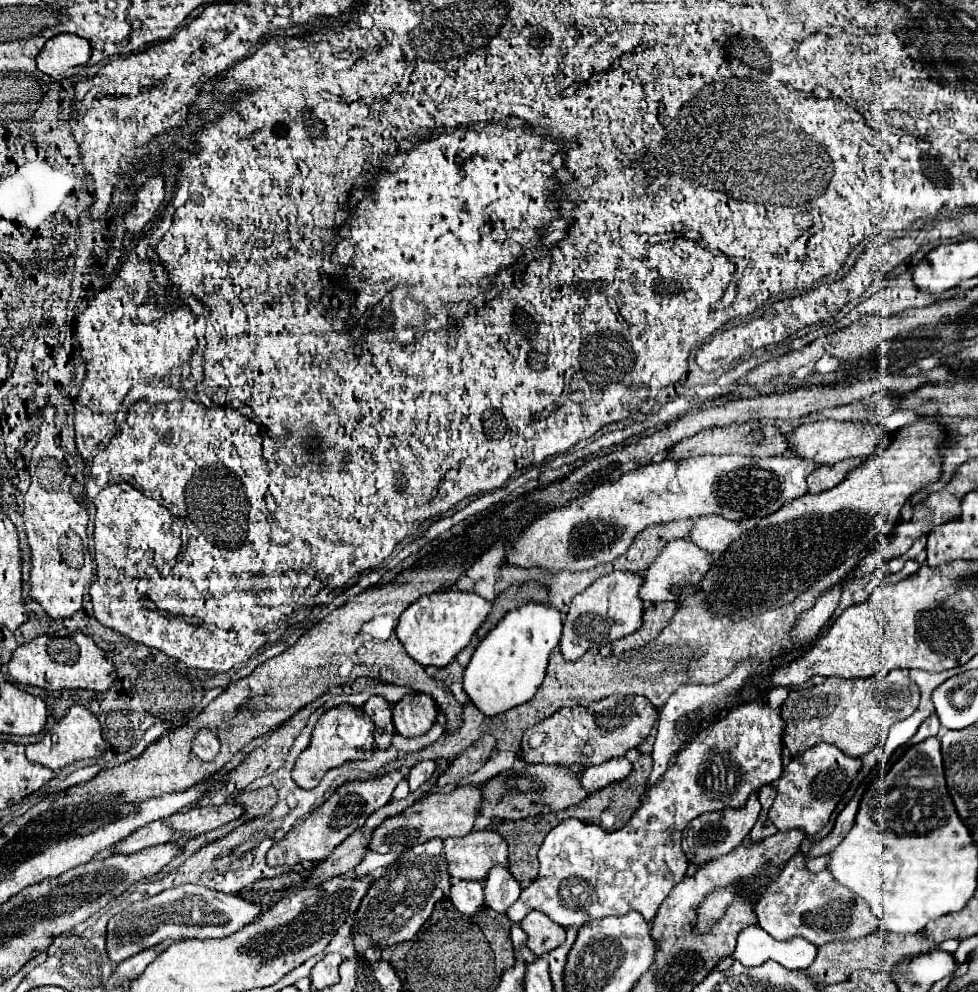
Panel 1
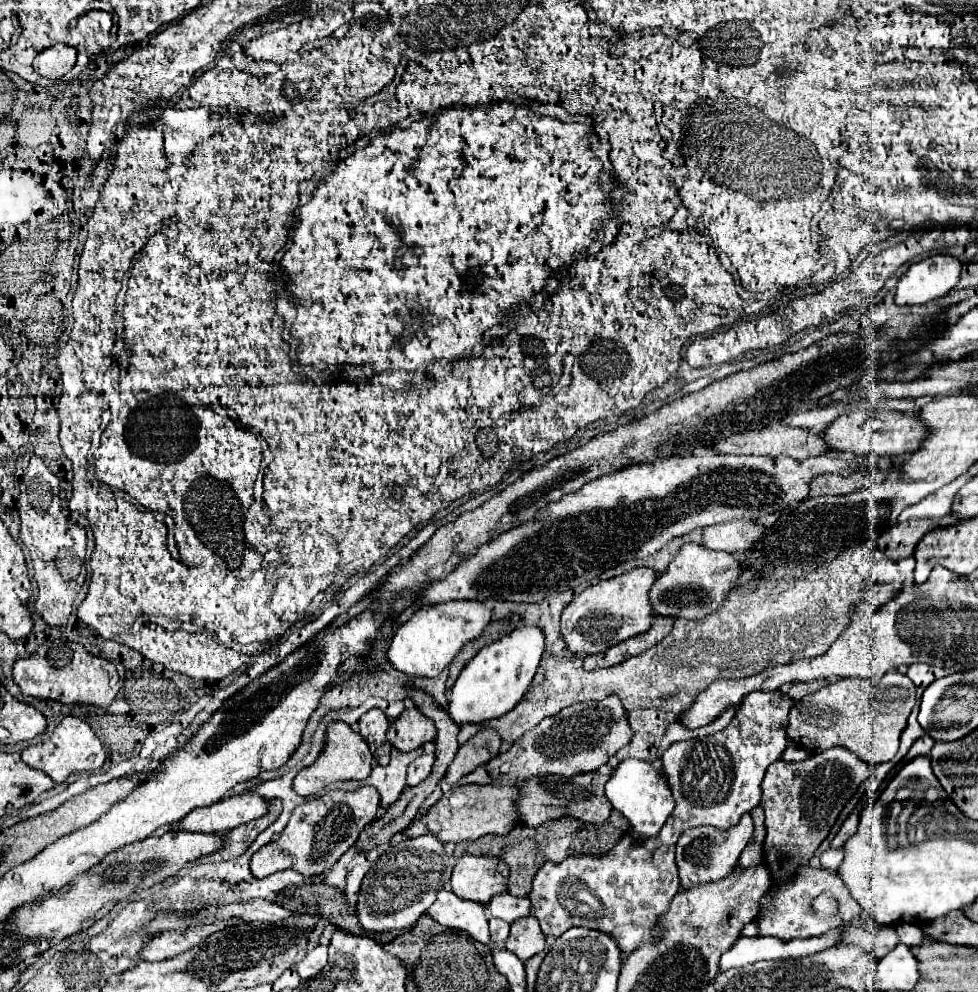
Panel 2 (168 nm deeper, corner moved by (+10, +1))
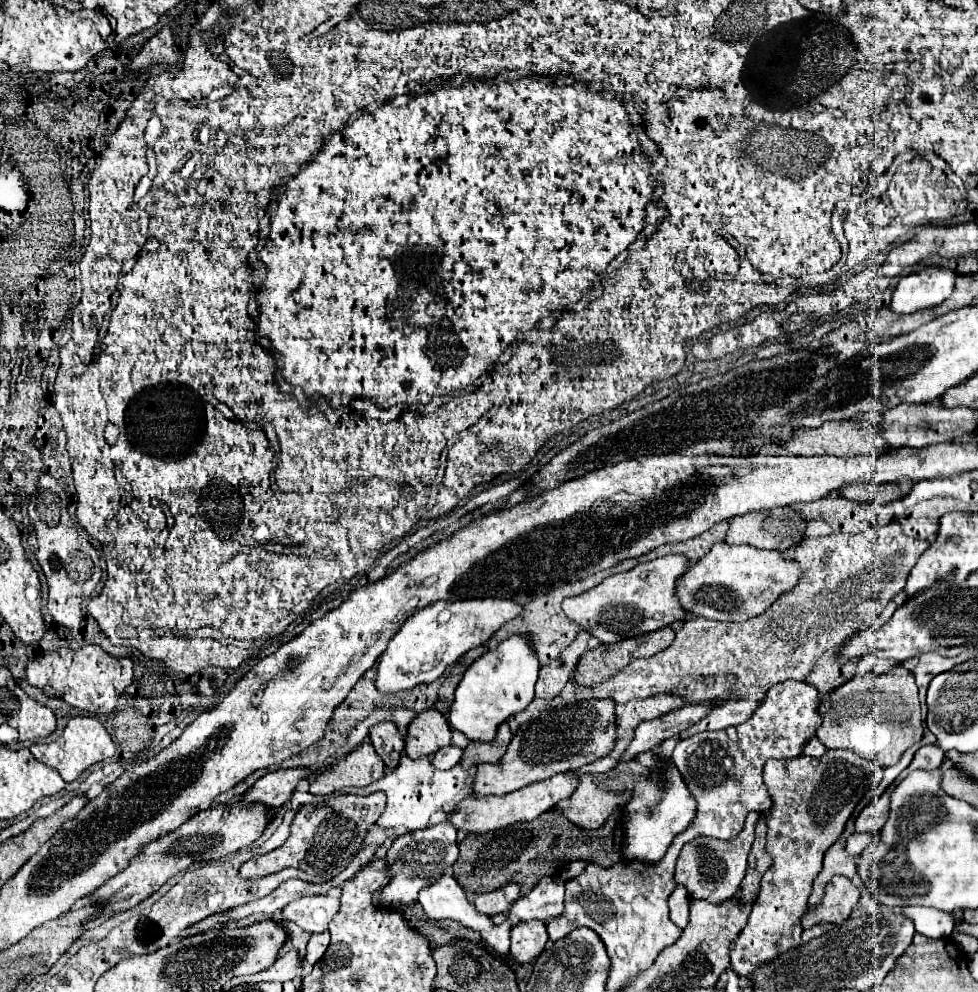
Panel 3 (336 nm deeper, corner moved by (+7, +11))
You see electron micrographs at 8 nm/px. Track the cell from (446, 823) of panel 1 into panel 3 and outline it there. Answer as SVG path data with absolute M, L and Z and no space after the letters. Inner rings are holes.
M573 772L567 774L557 774L553 778L547 778L547 782L533 782L531 786L525 786L523 790L515 790L511 794L503 794L503 796L493 796L489 794L487 798L477 798L475 794L469 794L449 816L447 820L457 828L457 830L465 830L465 832L473 832L473 834L485 834L489 830L497 830L497 828L505 828L509 824L515 822L527 822L527 820L535 820L539 814L547 812L549 808L553 808L559 800L569 798L571 792L577 786L577 778Z

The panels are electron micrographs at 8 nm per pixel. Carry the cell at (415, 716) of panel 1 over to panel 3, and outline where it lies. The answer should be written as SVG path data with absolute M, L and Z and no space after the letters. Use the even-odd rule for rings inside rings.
M427 708L415 716L405 736L405 752L411 758L431 756L439 748L451 744L451 730L447 720L435 708Z

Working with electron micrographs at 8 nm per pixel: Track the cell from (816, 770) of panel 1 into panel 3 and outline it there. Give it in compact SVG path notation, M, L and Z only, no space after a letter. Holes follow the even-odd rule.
M827 750L821 758L797 756L793 760L767 760L763 768L763 780L767 784L773 806L769 810L767 820L767 852L773 860L771 868L761 878L761 892L753 904L753 912L747 920L747 926L739 932L735 942L731 942L731 966L739 976L749 976L759 962L765 964L789 948L801 944L801 926L799 918L807 910L807 900L811 896L813 880L821 870L821 860L825 850L839 838L845 822L849 820L853 808L859 798L873 786L877 786L883 778L883 768L875 766L875 762L865 760L849 750Z

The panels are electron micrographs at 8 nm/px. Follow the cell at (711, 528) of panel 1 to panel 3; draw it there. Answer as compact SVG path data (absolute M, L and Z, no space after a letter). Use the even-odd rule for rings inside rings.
M783 506L783 508L749 512L749 514L731 518L725 542L727 544L749 544L755 548L767 548L767 550L779 550L781 552L793 544L799 544L803 532L805 532L805 520L793 508Z

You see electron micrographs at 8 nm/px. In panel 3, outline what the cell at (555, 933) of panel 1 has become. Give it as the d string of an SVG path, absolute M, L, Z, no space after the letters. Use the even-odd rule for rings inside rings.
M519 922L511 928L511 956L525 964L533 962L547 944L545 922Z

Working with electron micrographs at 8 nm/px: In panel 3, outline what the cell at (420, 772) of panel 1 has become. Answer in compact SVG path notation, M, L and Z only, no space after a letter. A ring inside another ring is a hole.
M447 746L443 750L437 750L435 756L431 756L431 764L437 770L449 770L461 760L461 750L457 746Z

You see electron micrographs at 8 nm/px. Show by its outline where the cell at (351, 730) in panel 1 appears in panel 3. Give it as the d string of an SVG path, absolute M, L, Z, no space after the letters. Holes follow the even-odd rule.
M367 742L359 750L349 752L337 764L323 768L319 778L313 778L309 784L311 794L331 794L345 786L367 786L379 780L385 774L385 764L377 756L375 748ZM321 790L321 792L315 792Z

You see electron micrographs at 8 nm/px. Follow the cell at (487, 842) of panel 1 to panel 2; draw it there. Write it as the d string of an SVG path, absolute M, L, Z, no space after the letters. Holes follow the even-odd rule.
M464 854L456 858L452 890L464 900L488 904L492 896L508 890L508 868L496 858Z

